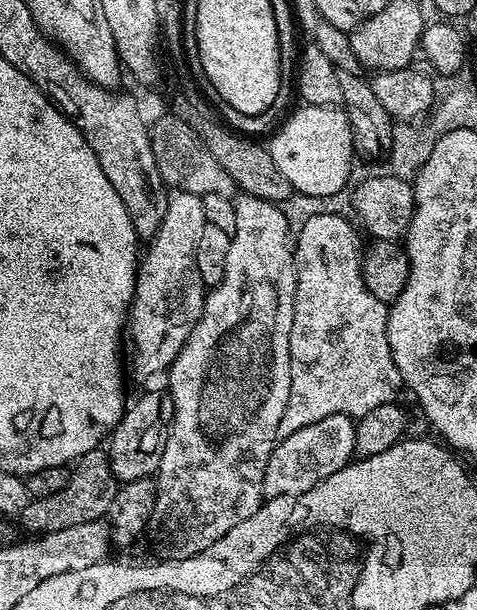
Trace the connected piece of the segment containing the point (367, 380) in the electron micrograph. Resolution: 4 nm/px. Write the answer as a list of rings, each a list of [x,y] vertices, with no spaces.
[[[315,213],[300,229],[298,226],[293,241],[297,291],[293,307],[293,331],[289,335],[291,390],[289,403],[285,403],[285,415],[281,415],[280,438],[293,435],[293,431],[301,431],[301,427],[309,427],[309,423],[317,423],[329,415],[344,413],[352,419],[361,418],[373,411],[373,407],[395,401],[395,392],[401,389],[397,363],[393,363],[393,355],[389,351],[388,306],[365,287],[365,245],[359,242],[360,230],[352,225],[339,213]]]

